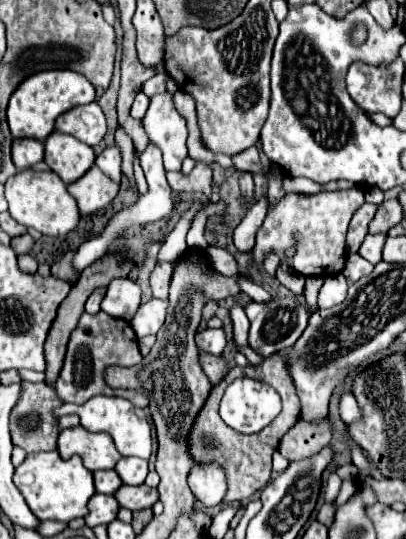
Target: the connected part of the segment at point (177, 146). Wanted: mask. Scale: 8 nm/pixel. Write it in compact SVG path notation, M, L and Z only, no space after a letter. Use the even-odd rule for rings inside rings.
M160 93L160 95L152 95L150 97L150 107L144 115L144 129L150 137L150 141L154 145L160 147L162 155L164 155L164 167L168 171L180 171L182 161L188 157L188 149L186 149L186 137L188 137L188 129L186 129L186 119L176 111L174 101L172 101L172 93Z

